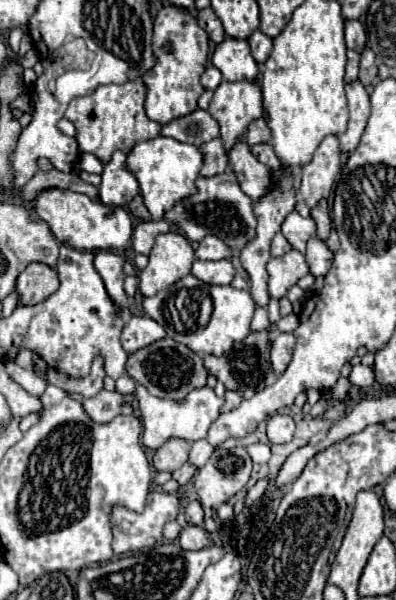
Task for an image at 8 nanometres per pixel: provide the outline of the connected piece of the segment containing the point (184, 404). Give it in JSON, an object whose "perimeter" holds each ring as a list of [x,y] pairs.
{"perimeter":[[[136,385],[136,397],[138,397],[140,419],[144,423],[142,443],[144,443],[146,449],[152,449],[152,451],[162,447],[172,437],[184,439],[188,443],[204,439],[208,427],[216,421],[216,417],[220,415],[220,407],[224,403],[220,397],[216,397],[214,389],[210,389],[210,387],[194,389],[192,393],[188,393],[186,399],[172,401],[172,399],[158,399],[158,397],[150,395],[144,385]]]}

